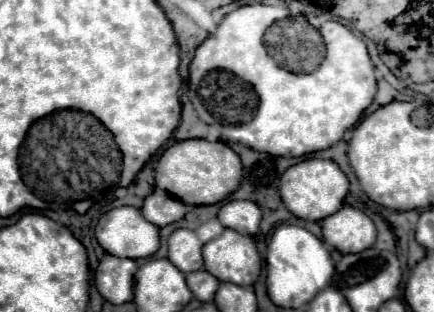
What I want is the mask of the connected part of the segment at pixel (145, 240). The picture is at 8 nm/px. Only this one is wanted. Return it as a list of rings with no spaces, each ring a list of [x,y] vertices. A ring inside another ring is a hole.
[[[117,207],[107,211],[97,227],[95,227],[95,237],[99,241],[99,245],[117,257],[129,257],[129,259],[143,259],[153,255],[159,249],[159,227],[149,223],[139,209],[135,207]]]

